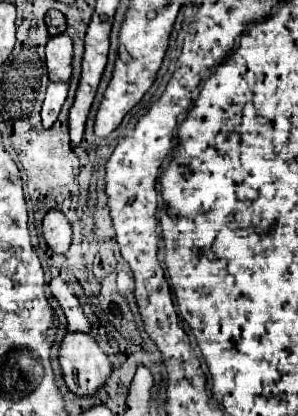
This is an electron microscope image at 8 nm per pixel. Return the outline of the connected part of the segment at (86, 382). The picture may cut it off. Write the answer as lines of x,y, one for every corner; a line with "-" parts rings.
68,333
60,345
58,361
64,383
74,395
94,395
108,379
112,365
92,335

